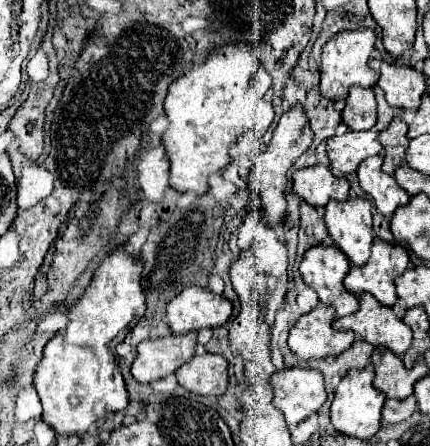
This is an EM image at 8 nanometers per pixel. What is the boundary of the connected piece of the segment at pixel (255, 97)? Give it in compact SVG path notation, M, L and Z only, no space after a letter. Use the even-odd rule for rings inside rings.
M231 43L225 47L213 49L203 63L197 63L187 73L177 77L167 91L165 97L165 115L169 119L169 127L163 133L163 145L167 147L167 155L171 161L171 177L169 185L177 191L195 191L203 195L209 185L207 177L213 171L223 171L229 157L229 147L249 129L255 133L265 133L273 121L273 107L267 97L271 89L271 75L253 55L253 51L243 43Z

